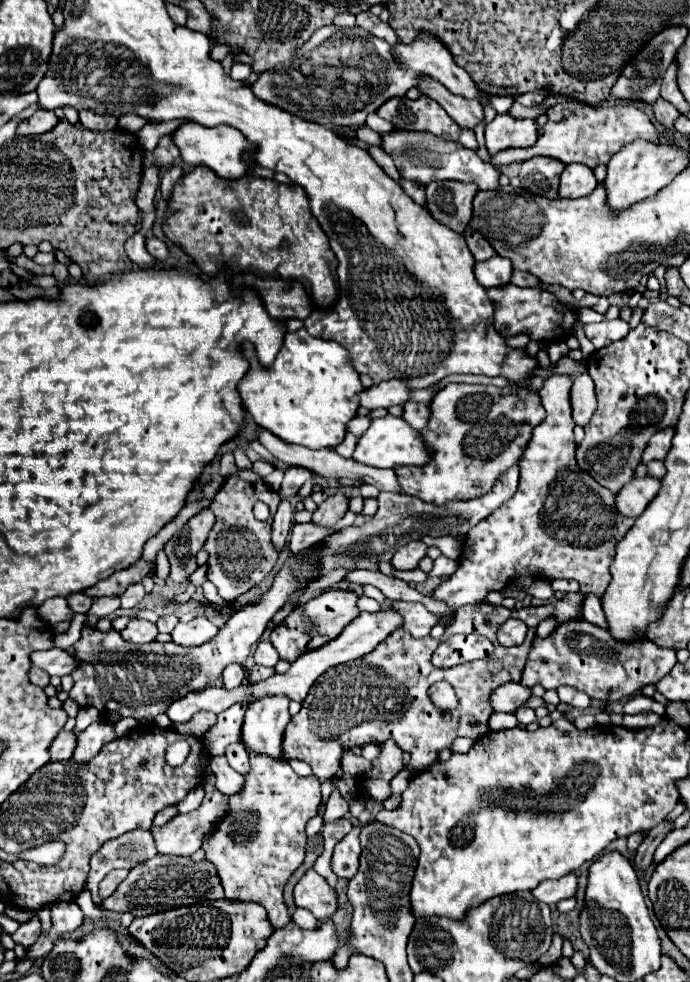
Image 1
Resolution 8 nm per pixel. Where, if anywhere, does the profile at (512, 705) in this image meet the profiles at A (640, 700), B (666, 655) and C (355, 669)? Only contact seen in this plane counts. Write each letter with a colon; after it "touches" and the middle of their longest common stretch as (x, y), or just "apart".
A: apart
B: touches (524, 685)
C: touches (494, 689)

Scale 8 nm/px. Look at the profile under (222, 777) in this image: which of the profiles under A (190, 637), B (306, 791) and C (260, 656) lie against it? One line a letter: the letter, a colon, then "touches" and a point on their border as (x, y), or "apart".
A: apart
B: touches (239, 788)
C: apart

